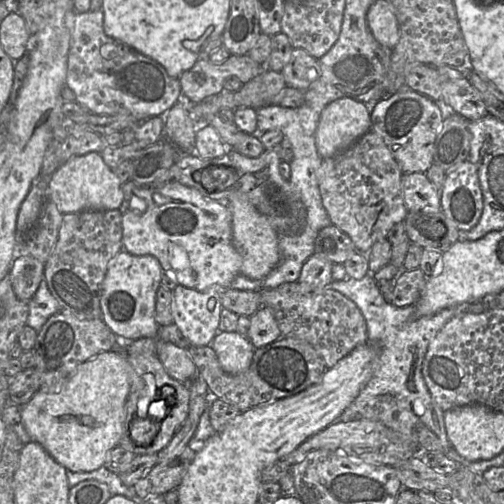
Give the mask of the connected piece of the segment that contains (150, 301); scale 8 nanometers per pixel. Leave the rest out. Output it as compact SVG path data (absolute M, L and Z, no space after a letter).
M122 250L109 260L101 287L101 319L118 338L157 339L159 325L155 320L155 306L162 270L159 260L151 255L136 256Z

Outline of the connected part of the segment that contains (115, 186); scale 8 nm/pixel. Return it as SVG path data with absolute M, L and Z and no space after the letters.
M89 152L74 156L46 180L46 196L52 200L63 213L75 213L84 210L119 209L124 198L120 182L114 171L104 162L99 152Z

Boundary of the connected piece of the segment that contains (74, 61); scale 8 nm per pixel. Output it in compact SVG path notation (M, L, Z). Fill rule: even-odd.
M102 10L76 13L75 15L71 31L65 85L73 91L76 102L93 114L131 115L138 121L145 121L158 115L166 115L169 109L182 99L178 79L170 77L166 70L153 59L107 36L103 28L103 19Z

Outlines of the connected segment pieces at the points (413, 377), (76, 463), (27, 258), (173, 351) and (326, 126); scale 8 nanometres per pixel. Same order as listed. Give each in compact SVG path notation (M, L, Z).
M372 273L366 274L361 279L346 277L344 280L334 280L327 287L342 293L358 306L367 324L367 342L377 349L371 378L354 401L342 412L339 421L366 419L367 407L375 404L380 396L392 394L407 399L421 422L438 436L442 445L452 446L445 428L445 412L429 392L422 374L422 365L430 342L446 322L456 315L456 307L444 308L432 315L416 315L414 305L398 307L386 302Z
M119 348L101 352L78 365L58 390L37 391L25 405L20 405L23 425L31 440L38 442L66 470L94 471L104 466L108 453L119 444L126 418L126 402L130 387L131 366L125 352Z
M16 254L10 268L10 280L16 297L29 302L44 278L45 264L28 254Z
M157 339L156 355L168 375L179 382L190 383L197 374L197 369L186 350L171 342Z
M340 98L321 112L316 148L322 158L331 158L356 143L372 127L371 107L352 99Z

